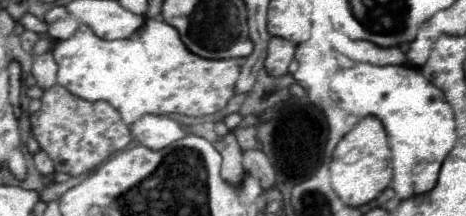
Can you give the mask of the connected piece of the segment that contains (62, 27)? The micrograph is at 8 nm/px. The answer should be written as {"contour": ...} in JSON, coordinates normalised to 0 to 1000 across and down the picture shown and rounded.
{"contour":[[[142,83],[142,93],[112,102],[112,111],[103,120],[103,167],[107,167],[107,185],[116,185],[116,194],[142,185],[146,167],[159,157],[159,139],[167,130],[167,111],[172,111],[172,102],[159,93],[159,83]]]}

